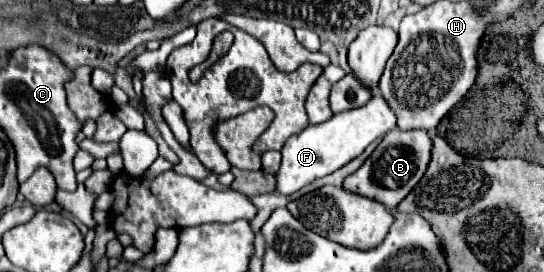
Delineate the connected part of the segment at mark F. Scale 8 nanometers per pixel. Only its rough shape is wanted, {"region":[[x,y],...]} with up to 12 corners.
{"region":[[379,93],[309,125],[281,149],[277,191],[291,195],[397,127]]}

